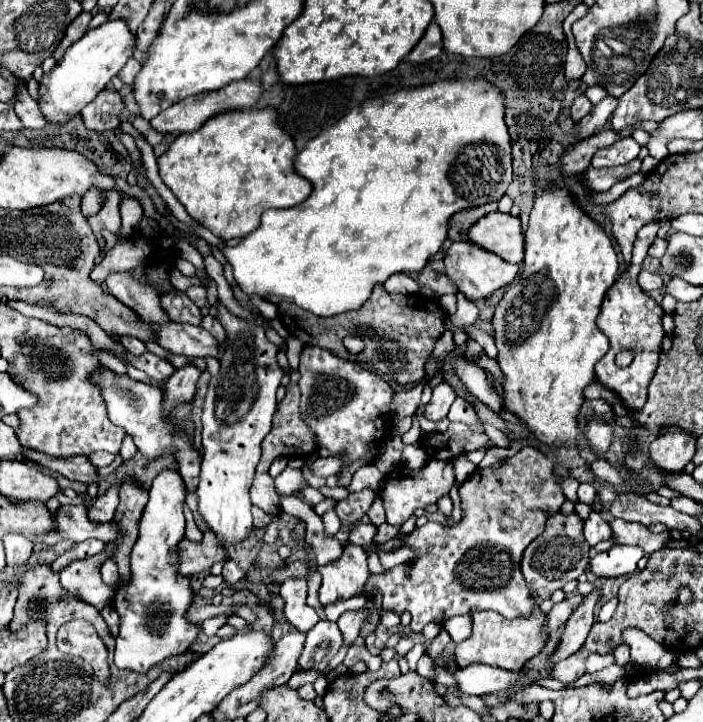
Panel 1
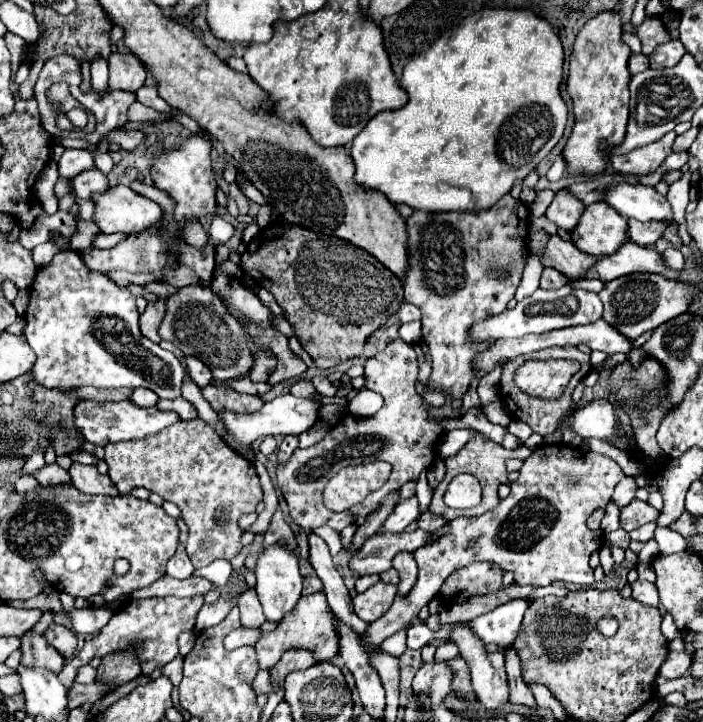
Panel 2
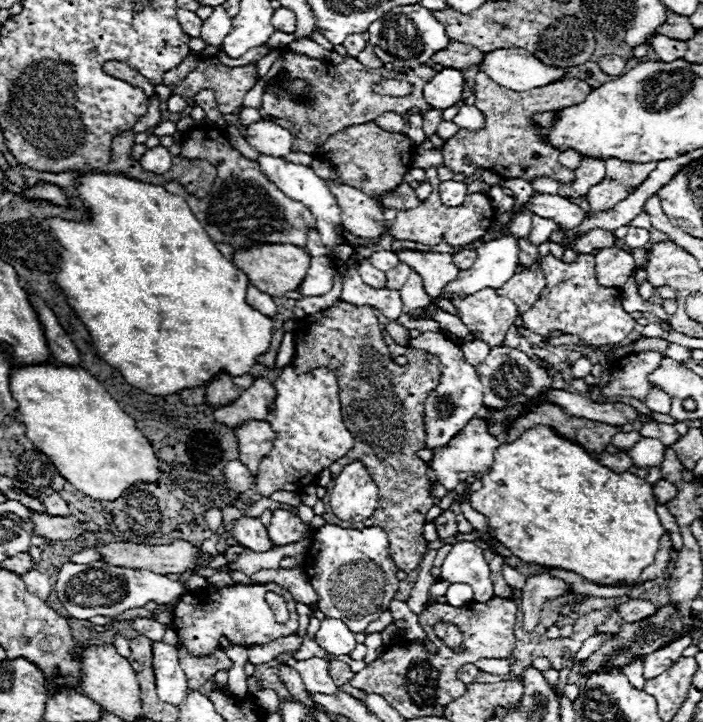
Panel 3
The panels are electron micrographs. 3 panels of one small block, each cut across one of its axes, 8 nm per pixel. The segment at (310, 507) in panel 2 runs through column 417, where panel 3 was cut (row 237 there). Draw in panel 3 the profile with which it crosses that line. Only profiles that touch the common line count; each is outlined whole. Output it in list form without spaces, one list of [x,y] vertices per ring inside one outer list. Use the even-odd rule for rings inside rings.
[[[426,169],[426,180],[432,186],[432,193],[424,204],[420,204],[414,210],[400,210],[396,220],[390,226],[390,234],[394,240],[410,240],[410,242],[420,242],[420,244],[448,244],[456,250],[466,248],[468,244],[476,242],[484,232],[492,226],[494,222],[494,208],[490,204],[490,198],[486,194],[468,194],[462,206],[448,208],[440,202],[439,185],[436,169]],[[326,182],[328,186],[330,186],[330,190],[336,194],[336,200],[338,200],[338,206],[340,206],[340,212],[342,212],[342,226],[352,234],[352,236],[356,236],[356,238],[382,238],[384,236],[384,232],[386,232],[386,226],[384,226],[384,210],[378,206],[378,202],[376,200],[372,200],[368,194],[364,194],[362,190],[358,190],[358,188],[352,188],[352,186],[348,186],[348,184],[344,184],[344,186],[340,186],[340,184],[330,184],[330,182]]]

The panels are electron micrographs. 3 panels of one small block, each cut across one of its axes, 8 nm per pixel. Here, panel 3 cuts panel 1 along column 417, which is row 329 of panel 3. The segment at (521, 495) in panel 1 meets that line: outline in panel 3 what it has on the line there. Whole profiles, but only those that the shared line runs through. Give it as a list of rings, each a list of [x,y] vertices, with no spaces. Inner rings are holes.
[[[549,253],[542,261],[546,288],[540,300],[522,314],[524,326],[538,336],[548,336],[552,330],[560,330],[562,334],[578,334],[588,346],[622,342],[632,332],[636,320],[624,312],[622,294],[618,288],[604,288],[598,284],[594,266],[596,262],[592,254],[580,254],[576,262],[566,263]]]

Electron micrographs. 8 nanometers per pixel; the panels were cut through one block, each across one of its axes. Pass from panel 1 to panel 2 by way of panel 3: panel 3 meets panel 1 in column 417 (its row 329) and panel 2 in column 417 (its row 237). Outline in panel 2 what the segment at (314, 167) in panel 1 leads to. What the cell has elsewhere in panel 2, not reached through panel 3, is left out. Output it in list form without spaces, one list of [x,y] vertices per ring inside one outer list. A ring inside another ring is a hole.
[[[484,8],[480,12],[474,12],[468,16],[462,24],[448,30],[444,36],[440,36],[434,46],[420,54],[416,60],[410,60],[404,66],[404,74],[400,80],[400,86],[408,92],[410,100],[406,106],[398,110],[388,110],[376,114],[366,128],[354,138],[350,154],[356,164],[356,182],[364,188],[380,190],[386,194],[390,202],[406,202],[414,210],[426,210],[426,212],[450,212],[450,210],[482,210],[490,208],[498,198],[510,192],[512,184],[520,178],[526,178],[528,172],[532,172],[538,162],[558,144],[558,140],[564,134],[566,122],[568,122],[568,104],[560,94],[562,84],[562,66],[564,66],[564,48],[556,32],[552,30],[552,24],[548,20],[536,16],[534,12],[526,10],[508,10],[508,8]]]

